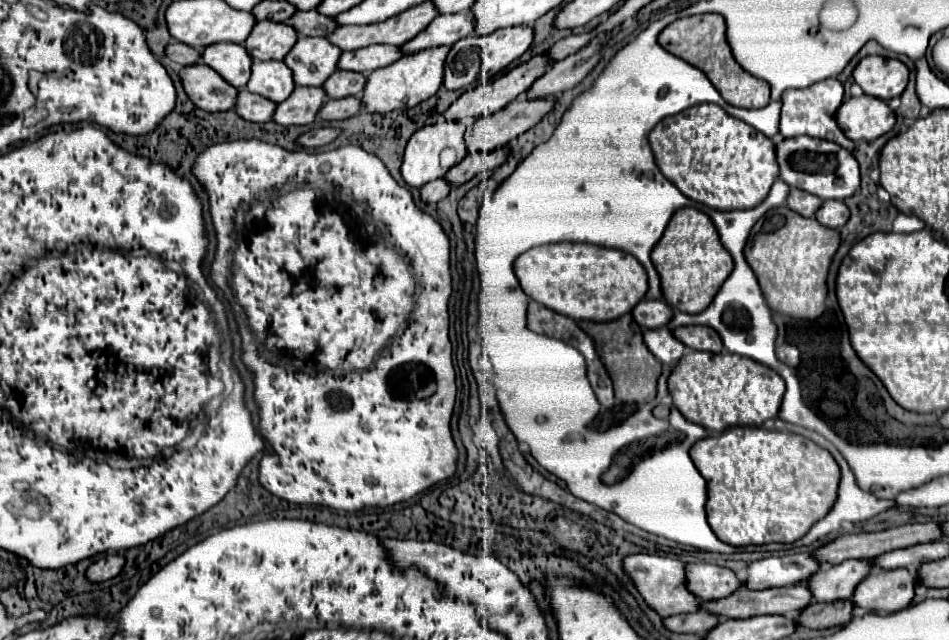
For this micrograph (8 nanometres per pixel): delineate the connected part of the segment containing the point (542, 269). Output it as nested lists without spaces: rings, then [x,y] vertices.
[[[545,244],[523,252],[513,264],[523,292],[573,320],[605,322],[633,310],[647,292],[647,272],[627,252],[595,244]]]

